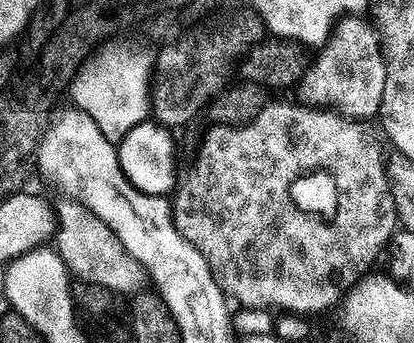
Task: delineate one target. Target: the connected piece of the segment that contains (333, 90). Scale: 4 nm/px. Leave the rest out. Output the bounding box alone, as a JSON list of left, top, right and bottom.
[305,16,386,117]

